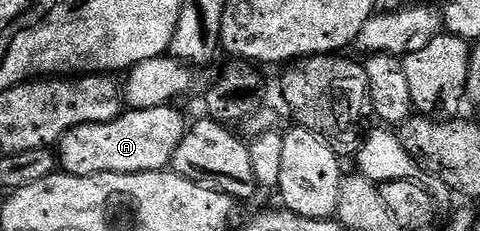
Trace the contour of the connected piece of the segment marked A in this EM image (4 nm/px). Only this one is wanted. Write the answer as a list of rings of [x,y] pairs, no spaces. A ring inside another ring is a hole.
[[[170,104],[146,110],[126,109],[110,122],[79,124],[79,128],[71,128],[55,147],[60,169],[71,176],[142,174],[166,169],[187,129],[187,121],[177,108]]]

